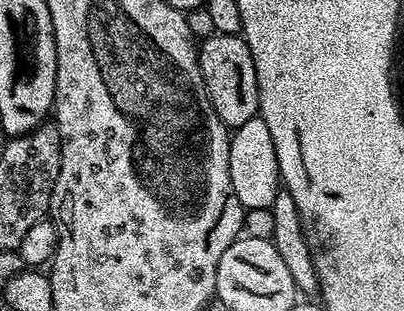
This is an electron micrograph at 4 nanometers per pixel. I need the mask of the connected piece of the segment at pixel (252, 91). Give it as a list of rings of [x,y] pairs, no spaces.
[[[216,33],[208,39],[200,40],[197,60],[211,105],[226,127],[232,129],[258,118],[259,89],[255,77],[255,61],[247,41],[240,34]]]

